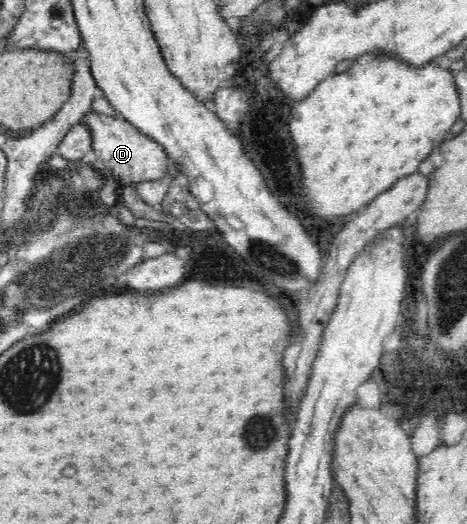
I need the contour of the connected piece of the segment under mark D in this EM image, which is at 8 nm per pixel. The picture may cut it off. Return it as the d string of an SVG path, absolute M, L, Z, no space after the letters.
M89 111L81 122L91 127L93 131L92 159L103 173L111 174L119 185L129 185L144 180L163 178L169 166L169 153L165 146L159 144L143 133L123 116L107 116L107 114Z

